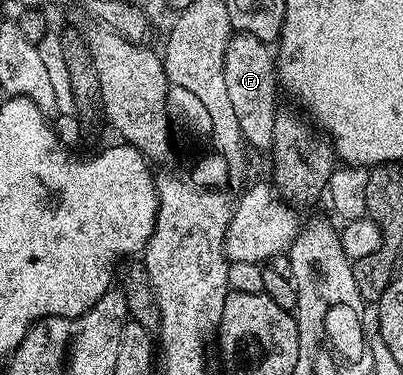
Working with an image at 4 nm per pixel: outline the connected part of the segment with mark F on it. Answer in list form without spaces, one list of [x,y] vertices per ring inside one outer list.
[[[236,32],[230,36],[224,52],[223,79],[246,144],[250,148],[268,150],[273,142],[274,115],[277,110],[275,95],[279,93],[275,59],[268,44],[246,33]]]

